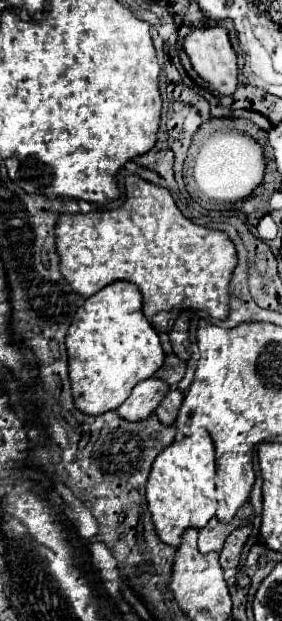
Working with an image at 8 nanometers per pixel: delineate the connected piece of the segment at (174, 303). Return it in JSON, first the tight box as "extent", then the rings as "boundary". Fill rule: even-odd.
{"extent":[58,176,238,332],"boundary":[[[138,176],[126,178],[126,204],[118,210],[110,212],[92,212],[92,214],[62,214],[58,218],[58,254],[60,266],[66,282],[70,282],[72,290],[90,298],[100,292],[104,286],[126,280],[140,288],[144,296],[144,316],[156,328],[156,332],[170,332],[176,318],[182,310],[204,310],[212,318],[224,320],[228,318],[228,302],[230,302],[230,280],[234,268],[238,266],[238,254],[226,232],[210,230],[190,222],[172,200],[166,188],[154,186]],[[166,312],[166,326],[162,326],[156,314]]]}

